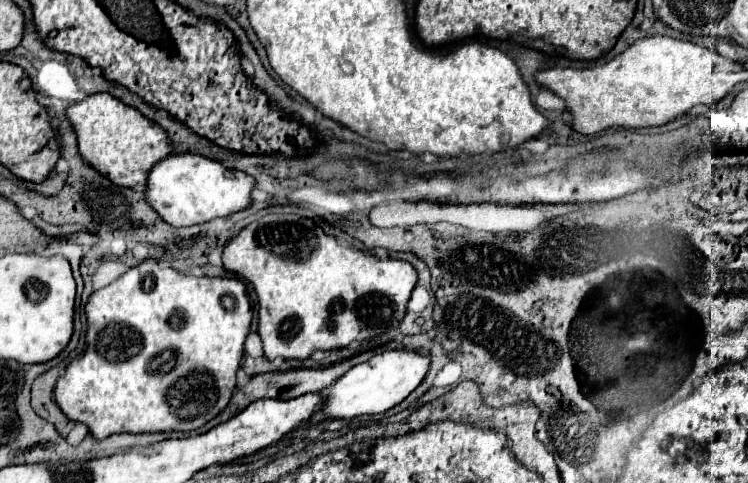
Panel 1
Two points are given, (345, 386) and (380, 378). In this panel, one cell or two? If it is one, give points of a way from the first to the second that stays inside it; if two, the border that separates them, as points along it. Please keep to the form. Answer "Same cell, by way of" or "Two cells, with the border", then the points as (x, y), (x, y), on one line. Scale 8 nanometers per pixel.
Same cell, by way of (363, 388)

